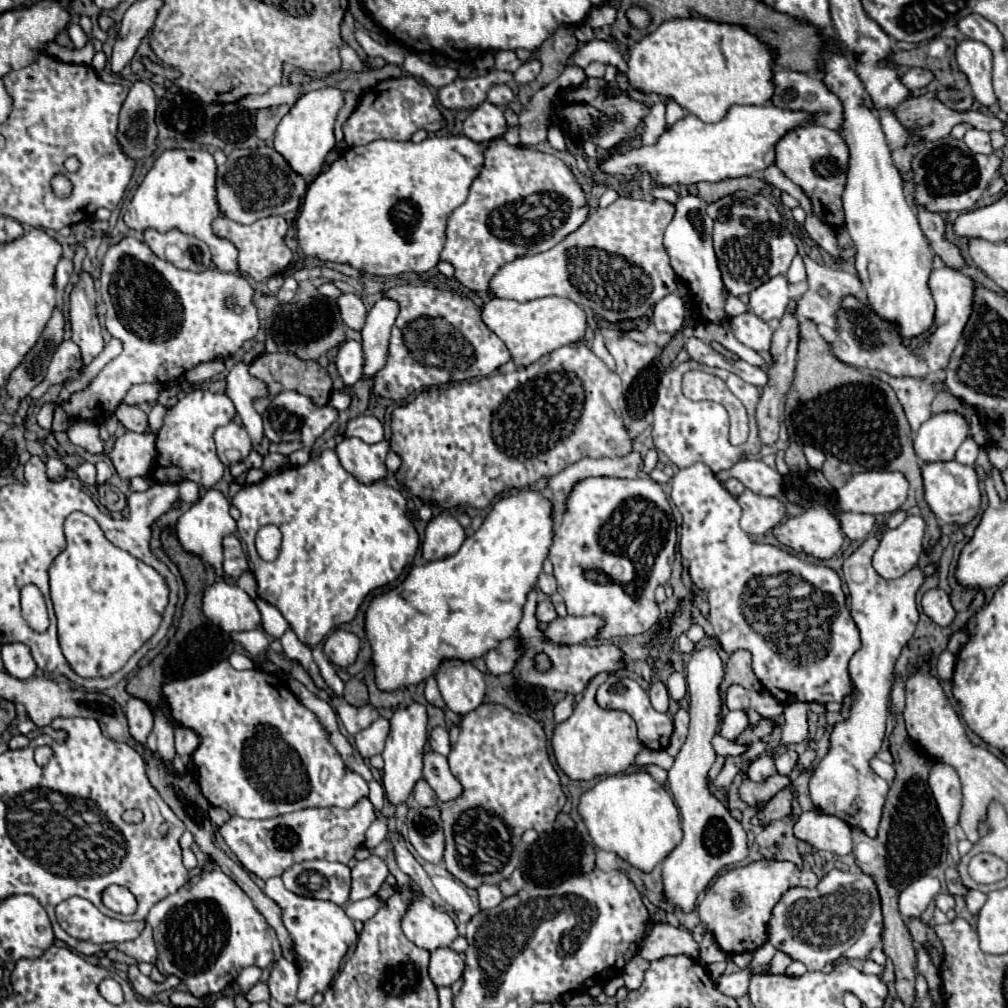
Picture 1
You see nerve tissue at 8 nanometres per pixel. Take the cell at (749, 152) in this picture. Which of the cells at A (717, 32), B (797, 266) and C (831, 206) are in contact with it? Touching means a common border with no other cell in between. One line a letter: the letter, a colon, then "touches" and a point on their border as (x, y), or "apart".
A: touches (726, 113)
B: apart
C: touches (784, 135)

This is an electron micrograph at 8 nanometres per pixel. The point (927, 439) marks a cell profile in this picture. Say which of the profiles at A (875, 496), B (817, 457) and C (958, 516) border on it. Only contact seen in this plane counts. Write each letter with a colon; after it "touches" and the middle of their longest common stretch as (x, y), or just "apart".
A: apart
B: apart
C: touches (936, 461)

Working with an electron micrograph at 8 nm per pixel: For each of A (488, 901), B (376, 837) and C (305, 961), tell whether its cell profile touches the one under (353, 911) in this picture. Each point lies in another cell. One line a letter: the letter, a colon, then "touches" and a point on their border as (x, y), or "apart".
A: apart
B: apart
C: touches (346, 913)

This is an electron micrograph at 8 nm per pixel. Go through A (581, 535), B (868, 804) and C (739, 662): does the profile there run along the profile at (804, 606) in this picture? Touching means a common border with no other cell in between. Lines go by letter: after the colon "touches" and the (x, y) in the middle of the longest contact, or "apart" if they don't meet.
A: touches (677, 534)
B: touches (856, 651)
C: touches (751, 665)

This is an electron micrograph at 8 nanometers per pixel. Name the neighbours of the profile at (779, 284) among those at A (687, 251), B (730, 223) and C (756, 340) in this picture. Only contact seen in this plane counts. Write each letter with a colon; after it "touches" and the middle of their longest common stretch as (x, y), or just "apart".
A: apart
B: touches (765, 282)
C: touches (757, 315)

